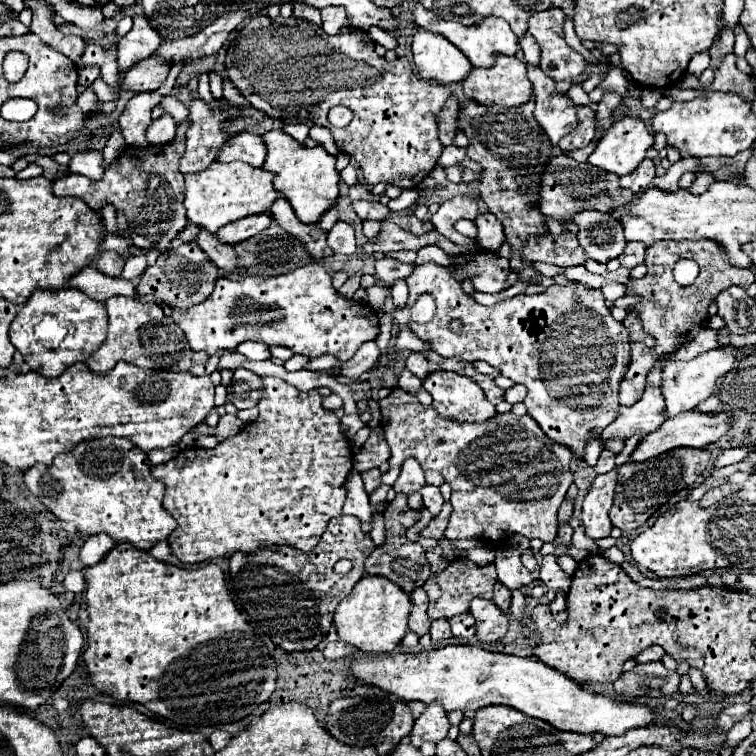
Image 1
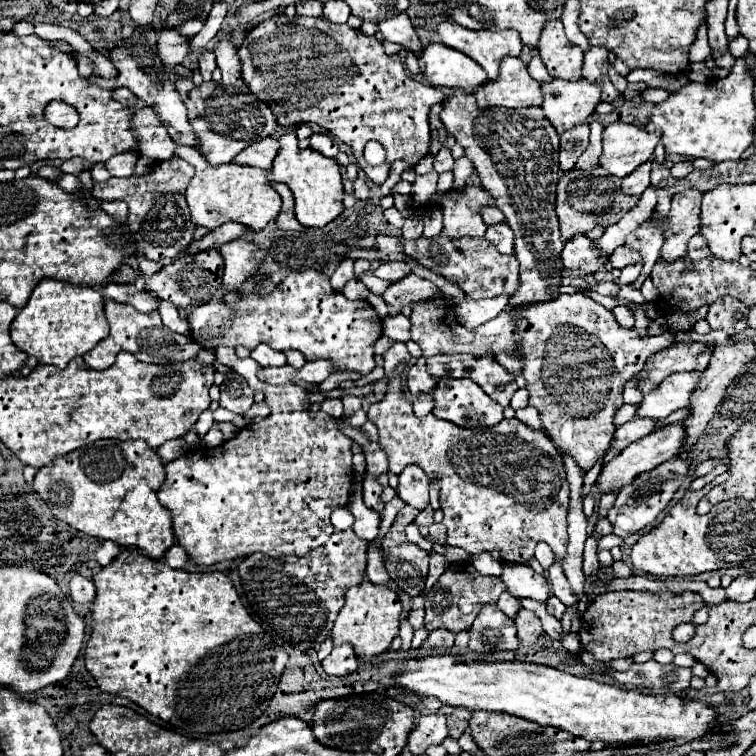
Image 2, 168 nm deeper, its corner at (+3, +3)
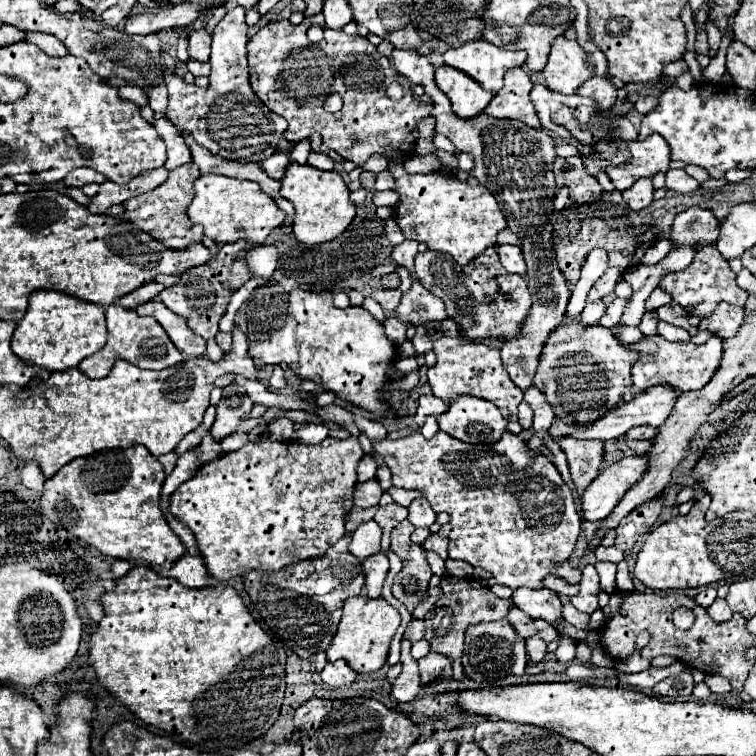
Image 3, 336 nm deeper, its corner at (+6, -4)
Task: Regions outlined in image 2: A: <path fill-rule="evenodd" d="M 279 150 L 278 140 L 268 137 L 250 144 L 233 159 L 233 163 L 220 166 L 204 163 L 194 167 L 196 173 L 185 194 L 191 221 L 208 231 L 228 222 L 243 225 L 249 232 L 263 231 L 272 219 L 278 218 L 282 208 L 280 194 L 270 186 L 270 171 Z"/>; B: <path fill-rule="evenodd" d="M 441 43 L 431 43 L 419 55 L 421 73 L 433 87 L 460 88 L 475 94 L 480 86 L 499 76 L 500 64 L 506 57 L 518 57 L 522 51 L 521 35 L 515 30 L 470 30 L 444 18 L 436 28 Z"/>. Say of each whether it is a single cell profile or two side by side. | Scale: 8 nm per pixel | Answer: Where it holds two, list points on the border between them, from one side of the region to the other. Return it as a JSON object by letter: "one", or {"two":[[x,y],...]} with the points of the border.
{"A":{"two":[[233,162],[256,166],[269,171]]},"B":{"two":[[440,43],[455,48],[470,57],[489,79]]}}

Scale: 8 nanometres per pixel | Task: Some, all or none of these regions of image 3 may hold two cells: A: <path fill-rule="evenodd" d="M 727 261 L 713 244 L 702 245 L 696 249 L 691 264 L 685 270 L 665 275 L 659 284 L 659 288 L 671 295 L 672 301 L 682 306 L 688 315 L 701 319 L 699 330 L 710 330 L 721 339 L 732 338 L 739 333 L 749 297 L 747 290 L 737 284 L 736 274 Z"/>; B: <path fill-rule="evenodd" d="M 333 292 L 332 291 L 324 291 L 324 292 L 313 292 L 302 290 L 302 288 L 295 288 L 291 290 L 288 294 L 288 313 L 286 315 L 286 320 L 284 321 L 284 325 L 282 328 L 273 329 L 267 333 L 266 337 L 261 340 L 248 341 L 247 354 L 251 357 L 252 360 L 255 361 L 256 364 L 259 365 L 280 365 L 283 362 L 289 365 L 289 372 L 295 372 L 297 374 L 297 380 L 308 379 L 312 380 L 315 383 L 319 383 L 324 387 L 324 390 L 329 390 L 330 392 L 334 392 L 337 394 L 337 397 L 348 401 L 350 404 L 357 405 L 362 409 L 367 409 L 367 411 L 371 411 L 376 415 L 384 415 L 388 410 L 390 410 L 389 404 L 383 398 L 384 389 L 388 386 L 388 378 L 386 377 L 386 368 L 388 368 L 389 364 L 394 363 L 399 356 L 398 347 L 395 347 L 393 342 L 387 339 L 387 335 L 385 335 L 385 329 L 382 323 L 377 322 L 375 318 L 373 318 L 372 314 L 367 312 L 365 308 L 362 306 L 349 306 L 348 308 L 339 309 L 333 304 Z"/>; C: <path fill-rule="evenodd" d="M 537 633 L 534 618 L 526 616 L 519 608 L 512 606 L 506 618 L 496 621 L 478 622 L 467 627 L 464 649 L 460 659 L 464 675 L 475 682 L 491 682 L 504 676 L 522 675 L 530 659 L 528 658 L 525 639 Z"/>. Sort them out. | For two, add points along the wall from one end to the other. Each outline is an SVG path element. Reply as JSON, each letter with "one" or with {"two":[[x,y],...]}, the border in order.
{"A":{"two":[[743,308],[721,301],[709,315],[701,319]]},"B":"one","C":{"two":[[506,618],[510,626],[524,639]]}}

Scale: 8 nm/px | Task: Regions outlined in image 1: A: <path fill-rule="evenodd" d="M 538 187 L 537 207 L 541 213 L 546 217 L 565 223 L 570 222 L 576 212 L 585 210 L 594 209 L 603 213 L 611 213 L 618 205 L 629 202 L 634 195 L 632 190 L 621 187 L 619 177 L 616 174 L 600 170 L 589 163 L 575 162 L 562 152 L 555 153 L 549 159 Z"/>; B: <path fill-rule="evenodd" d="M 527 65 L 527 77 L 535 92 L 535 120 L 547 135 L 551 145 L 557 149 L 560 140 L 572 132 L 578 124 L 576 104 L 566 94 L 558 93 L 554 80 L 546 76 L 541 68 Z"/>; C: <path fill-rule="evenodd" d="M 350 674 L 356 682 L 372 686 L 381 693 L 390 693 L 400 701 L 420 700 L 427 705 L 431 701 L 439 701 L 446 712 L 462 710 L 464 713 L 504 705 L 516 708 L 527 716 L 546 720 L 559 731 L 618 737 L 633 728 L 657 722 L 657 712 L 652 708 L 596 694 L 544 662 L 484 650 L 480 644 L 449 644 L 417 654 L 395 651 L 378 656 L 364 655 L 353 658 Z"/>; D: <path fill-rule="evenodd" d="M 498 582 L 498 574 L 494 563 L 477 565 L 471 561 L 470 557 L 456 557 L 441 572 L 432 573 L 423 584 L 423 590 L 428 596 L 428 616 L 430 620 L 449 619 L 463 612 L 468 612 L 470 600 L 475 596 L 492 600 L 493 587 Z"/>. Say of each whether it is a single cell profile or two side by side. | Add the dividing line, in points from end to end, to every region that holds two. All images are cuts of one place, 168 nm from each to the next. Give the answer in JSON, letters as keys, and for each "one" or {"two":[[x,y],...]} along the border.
{"A":"one","B":"one","C":"one","D":"one"}

